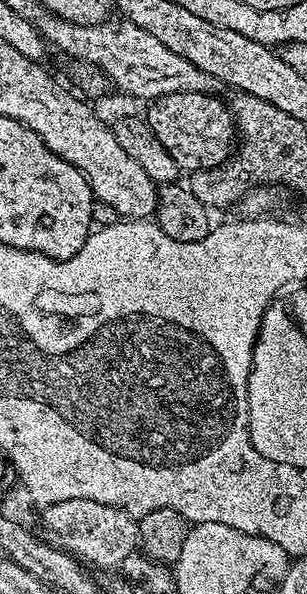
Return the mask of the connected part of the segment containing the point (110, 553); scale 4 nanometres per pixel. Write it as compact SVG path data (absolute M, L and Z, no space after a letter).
M74 499L46 504L42 511L42 534L46 541L60 551L67 552L75 560L82 561L88 568L122 568L125 557L129 557L129 553L140 546L136 516L120 507L98 503L92 499Z

